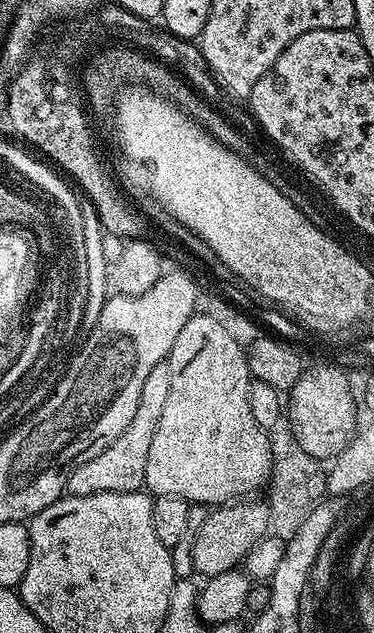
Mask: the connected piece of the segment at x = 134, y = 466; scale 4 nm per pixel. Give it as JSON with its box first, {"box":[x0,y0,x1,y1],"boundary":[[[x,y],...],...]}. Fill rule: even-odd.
{"box":[67,360,171,497],"boundary":[[[170,360],[157,363],[153,371],[149,371],[149,379],[145,379],[145,387],[141,391],[141,399],[137,407],[137,415],[125,431],[97,459],[89,459],[89,463],[81,463],[69,475],[67,480],[67,493],[72,497],[84,497],[85,495],[97,495],[98,493],[137,493],[146,486],[145,463],[149,463],[149,446],[153,444],[155,424],[159,421],[161,411],[165,407],[165,399],[169,395],[169,383],[171,382]]]}

